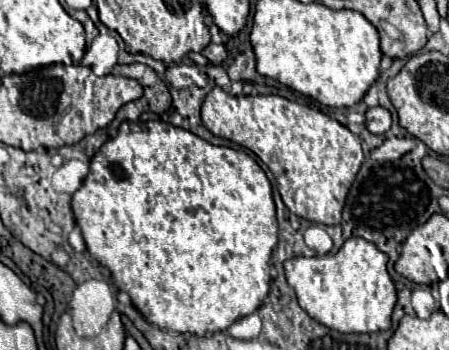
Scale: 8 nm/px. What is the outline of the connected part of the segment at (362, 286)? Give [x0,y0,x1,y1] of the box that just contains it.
[283,238,397,334]

